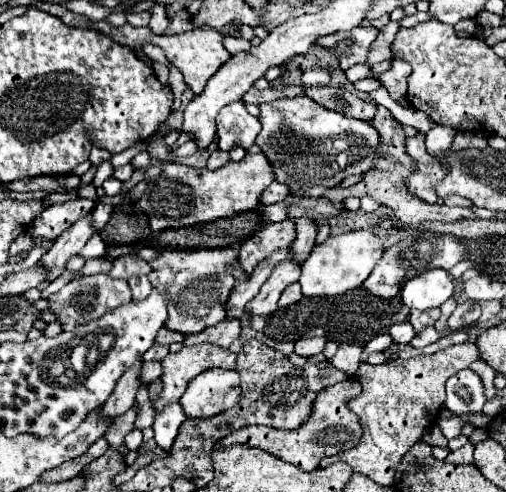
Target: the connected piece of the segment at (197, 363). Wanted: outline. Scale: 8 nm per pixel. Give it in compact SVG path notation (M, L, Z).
M198 344L198 346L184 346L178 354L168 354L162 360L162 390L158 398L152 402L154 412L162 412L168 404L174 404L184 394L188 382L210 368L224 368L234 370L236 354L214 346L214 344Z

